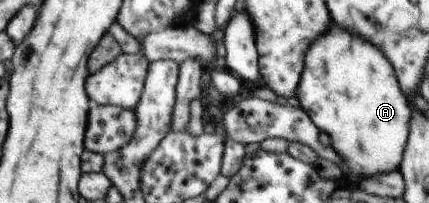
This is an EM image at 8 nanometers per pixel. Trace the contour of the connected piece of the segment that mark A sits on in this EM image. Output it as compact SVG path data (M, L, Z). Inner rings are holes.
M332 24L305 54L296 97L315 126L330 136L348 183L378 179L401 166L413 110L378 45Z

